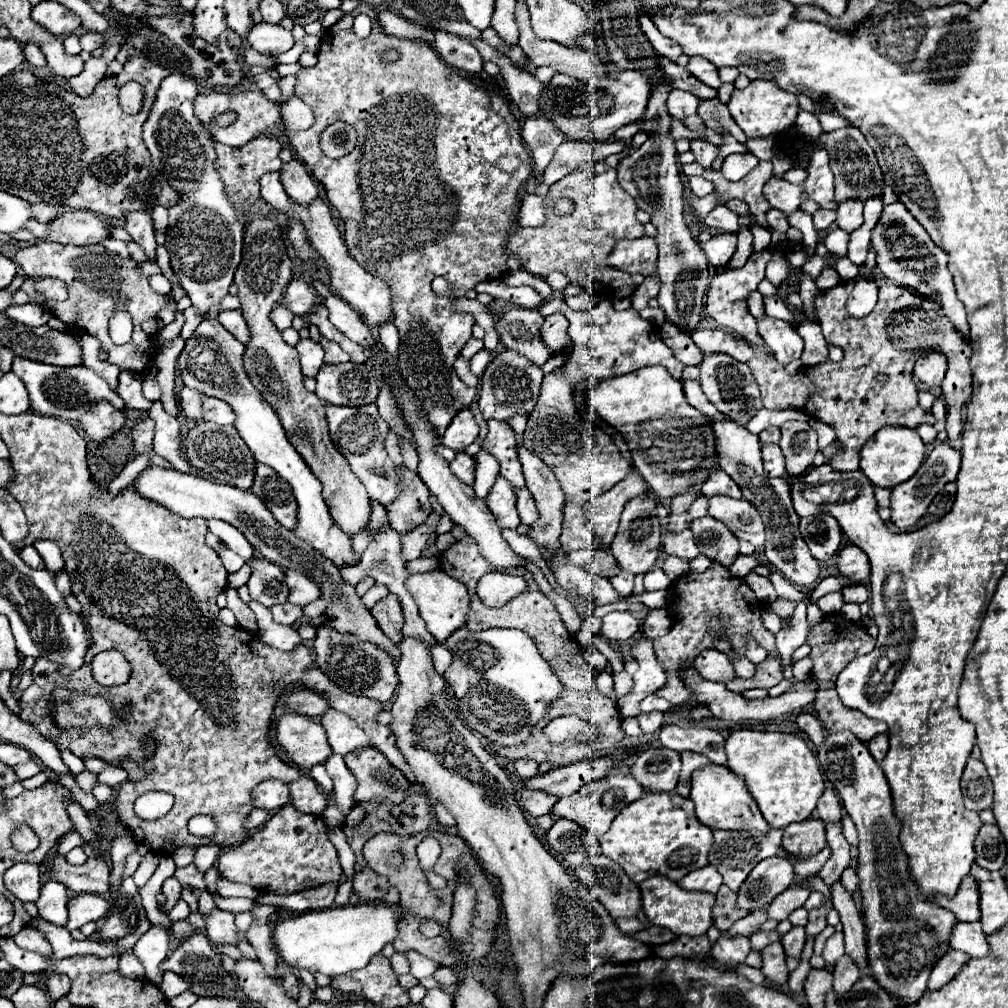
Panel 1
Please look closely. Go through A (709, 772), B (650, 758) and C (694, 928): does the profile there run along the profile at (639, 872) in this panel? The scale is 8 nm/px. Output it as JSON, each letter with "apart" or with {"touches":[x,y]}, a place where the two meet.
{"A":{"touches":[695,815]},"B":{"touches":[659,792]},"C":{"touches":[661,875]}}

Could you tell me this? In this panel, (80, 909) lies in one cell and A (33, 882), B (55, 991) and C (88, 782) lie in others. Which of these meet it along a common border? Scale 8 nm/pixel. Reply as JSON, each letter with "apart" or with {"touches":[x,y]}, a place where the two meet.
{"A":"apart","B":"apart","C":"apart"}

